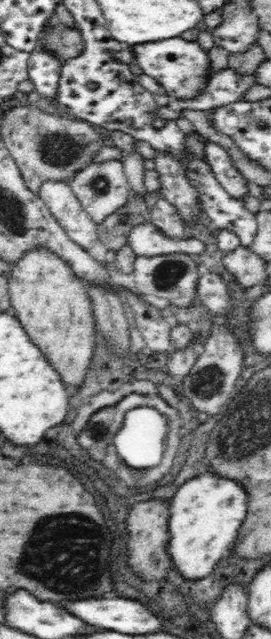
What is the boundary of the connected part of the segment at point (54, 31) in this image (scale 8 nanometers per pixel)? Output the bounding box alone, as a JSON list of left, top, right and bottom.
[37,25,84,62]

